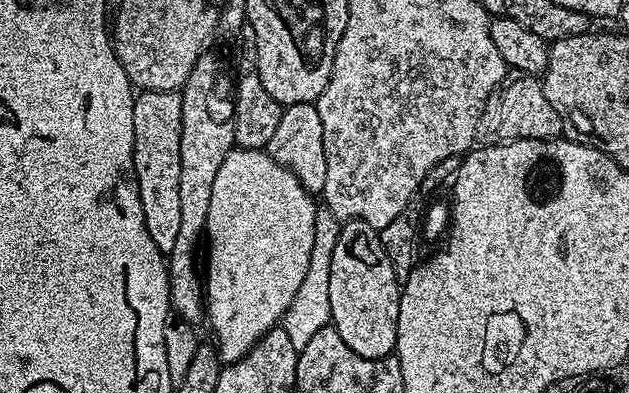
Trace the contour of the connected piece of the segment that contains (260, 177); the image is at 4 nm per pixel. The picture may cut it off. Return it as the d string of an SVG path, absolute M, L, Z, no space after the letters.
M235 147L221 161L221 169L217 169L217 178L213 181L213 197L209 197L209 217L205 232L205 319L211 322L211 331L215 334L219 358L224 364L236 363L241 357L249 353L274 327L280 326L283 314L293 305L293 297L297 297L297 289L301 289L301 281L305 281L305 273L309 273L309 257L313 257L313 233L315 232L315 212L317 199L312 192L307 191L297 181L292 171L281 166L266 150L245 149Z

